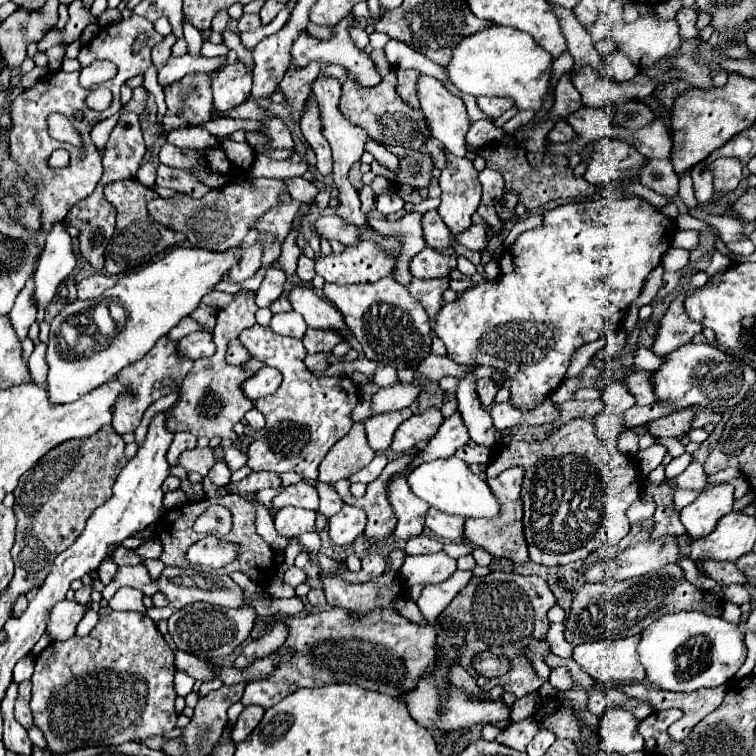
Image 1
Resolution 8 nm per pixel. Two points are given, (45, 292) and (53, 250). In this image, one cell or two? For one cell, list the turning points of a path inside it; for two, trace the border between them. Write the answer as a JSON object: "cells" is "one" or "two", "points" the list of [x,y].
{"cells":"one","points":[[51,269]]}

